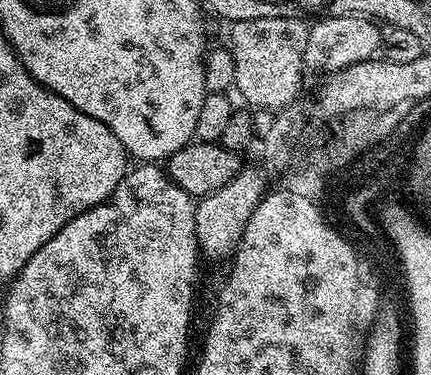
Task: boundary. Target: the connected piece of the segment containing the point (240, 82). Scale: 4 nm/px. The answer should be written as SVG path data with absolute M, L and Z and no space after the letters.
M298 17L231 23L228 46L232 49L232 78L237 92L249 102L249 107L279 112L299 99L296 97L306 77L303 52L310 27L304 21L303 17Z

